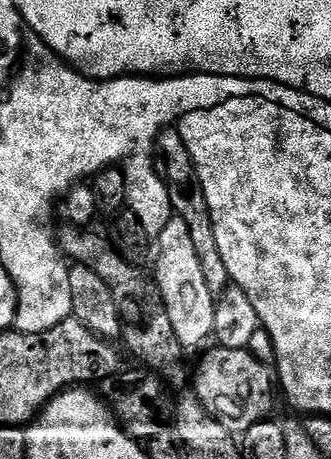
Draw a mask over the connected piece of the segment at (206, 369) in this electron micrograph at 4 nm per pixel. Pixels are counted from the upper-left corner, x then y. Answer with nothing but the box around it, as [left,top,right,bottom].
[196,346,280,434]

